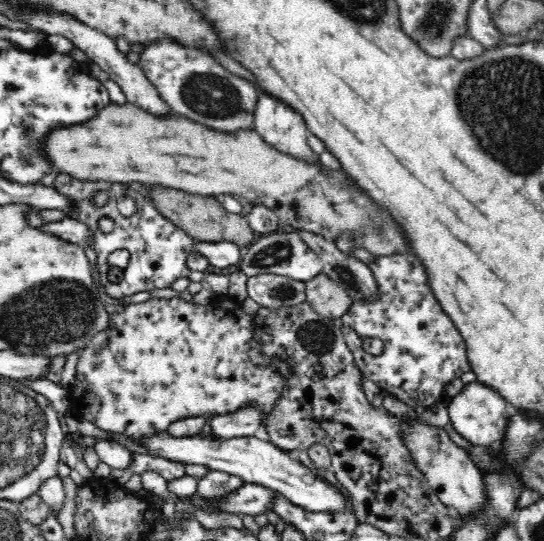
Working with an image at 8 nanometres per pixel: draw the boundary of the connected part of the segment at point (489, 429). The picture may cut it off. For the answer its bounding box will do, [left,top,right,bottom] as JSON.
[448,381,516,444]

